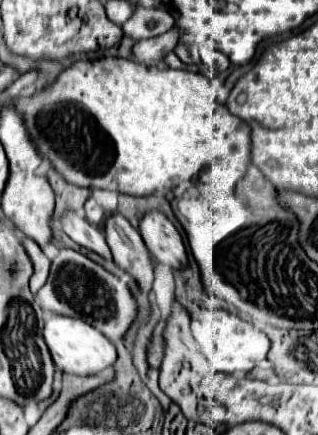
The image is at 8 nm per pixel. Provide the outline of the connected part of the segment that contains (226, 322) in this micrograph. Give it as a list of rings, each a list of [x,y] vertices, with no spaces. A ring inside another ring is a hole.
[[[200,308],[198,314],[192,314],[192,338],[200,344],[202,354],[212,364],[214,370],[224,374],[246,374],[250,372],[258,360],[264,360],[270,350],[270,338],[254,328],[250,322],[244,322],[236,314],[214,308]]]

